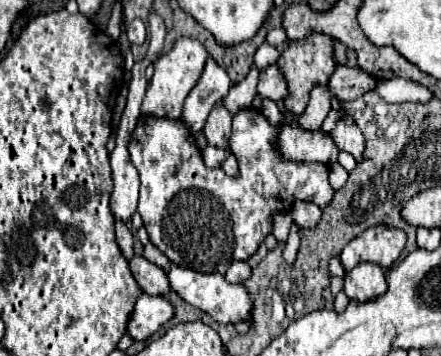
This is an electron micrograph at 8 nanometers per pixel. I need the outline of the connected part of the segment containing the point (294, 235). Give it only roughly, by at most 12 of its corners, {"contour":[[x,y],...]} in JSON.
{"contour":[[292,223],[283,259],[294,263],[300,246],[299,228]]}

